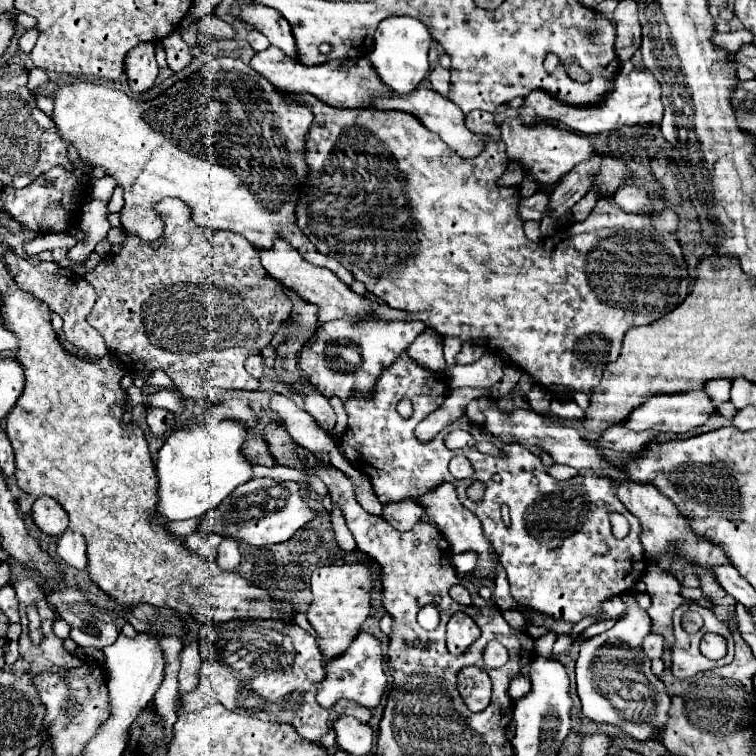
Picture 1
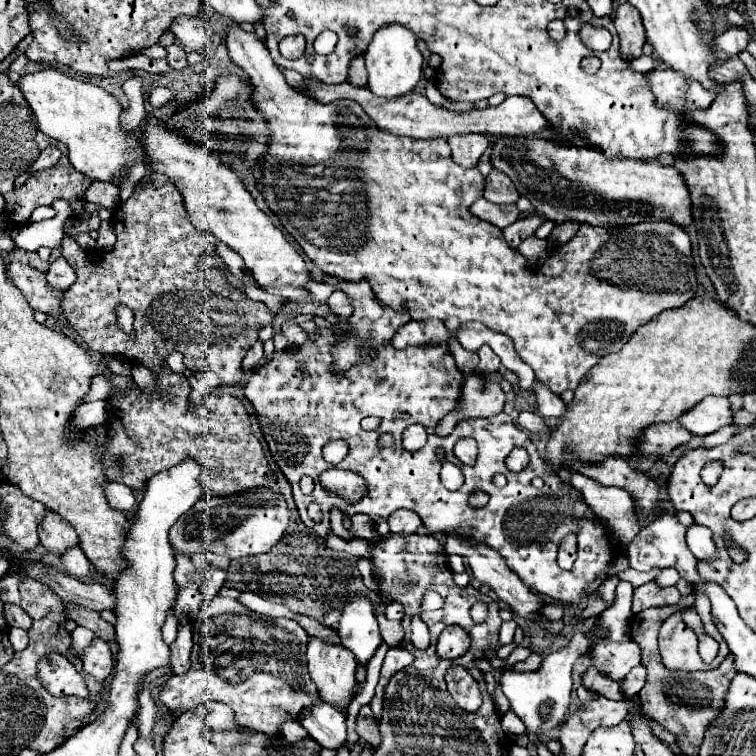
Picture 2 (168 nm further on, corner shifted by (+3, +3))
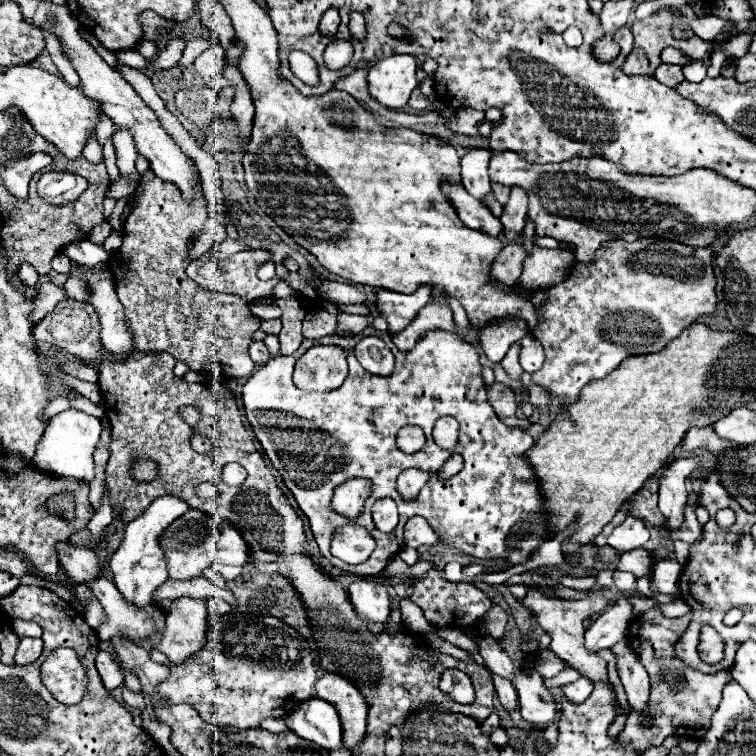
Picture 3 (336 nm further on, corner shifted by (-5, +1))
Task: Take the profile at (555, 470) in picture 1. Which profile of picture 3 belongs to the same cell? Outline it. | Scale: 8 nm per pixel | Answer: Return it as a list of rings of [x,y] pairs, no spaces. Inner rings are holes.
[[[628,513],[626,521],[620,527],[616,527],[612,531],[612,535],[608,537],[608,545],[614,547],[620,553],[626,553],[626,551],[632,551],[632,549],[642,547],[648,541],[648,537],[650,537],[648,527],[640,519],[632,517]]]

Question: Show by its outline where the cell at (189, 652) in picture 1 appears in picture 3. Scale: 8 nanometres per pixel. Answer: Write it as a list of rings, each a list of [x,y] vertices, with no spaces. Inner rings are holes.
[[[178,597],[172,603],[166,615],[166,631],[158,645],[158,651],[162,651],[170,663],[182,663],[204,647],[206,609],[206,599]]]

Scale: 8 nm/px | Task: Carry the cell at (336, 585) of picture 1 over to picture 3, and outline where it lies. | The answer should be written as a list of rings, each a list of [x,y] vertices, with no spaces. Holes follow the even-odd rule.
[[[324,673],[316,683],[316,695],[330,705],[340,715],[344,731],[344,747],[354,749],[362,743],[366,733],[368,707],[362,693],[344,677],[336,673]]]

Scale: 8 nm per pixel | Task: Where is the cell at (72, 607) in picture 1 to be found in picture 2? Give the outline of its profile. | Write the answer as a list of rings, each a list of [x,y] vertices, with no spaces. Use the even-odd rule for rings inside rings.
[[[94,637],[90,649],[86,649],[86,657],[82,657],[82,663],[84,663],[84,671],[88,675],[92,675],[96,681],[104,683],[112,675],[112,667],[114,667],[110,643],[100,637]]]

